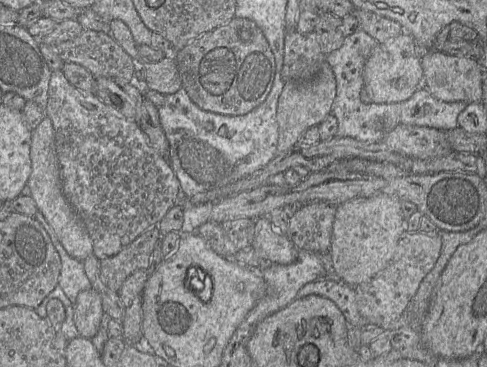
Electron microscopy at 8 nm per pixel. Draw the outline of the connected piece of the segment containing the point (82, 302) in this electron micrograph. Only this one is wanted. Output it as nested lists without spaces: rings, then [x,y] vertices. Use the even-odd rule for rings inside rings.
[[[95,289],[81,291],[74,304],[74,322],[79,337],[92,339],[104,314],[102,298]]]

